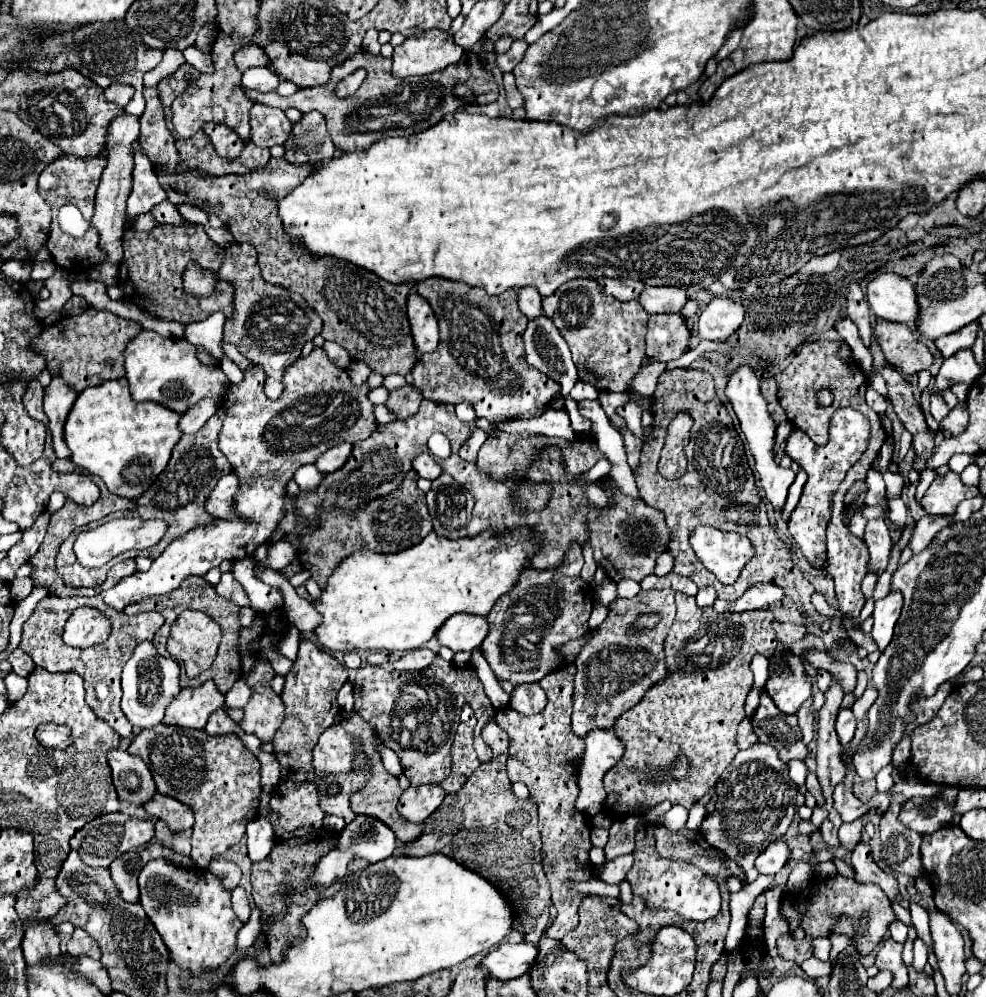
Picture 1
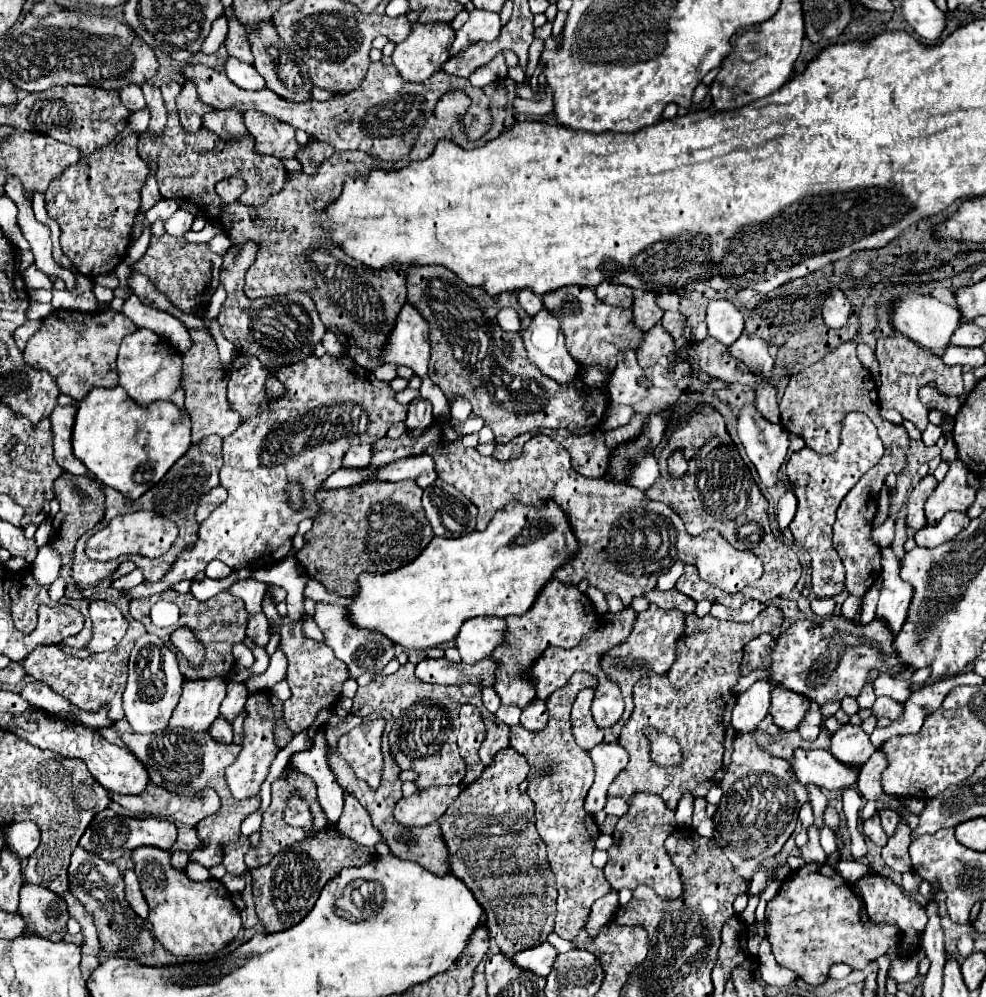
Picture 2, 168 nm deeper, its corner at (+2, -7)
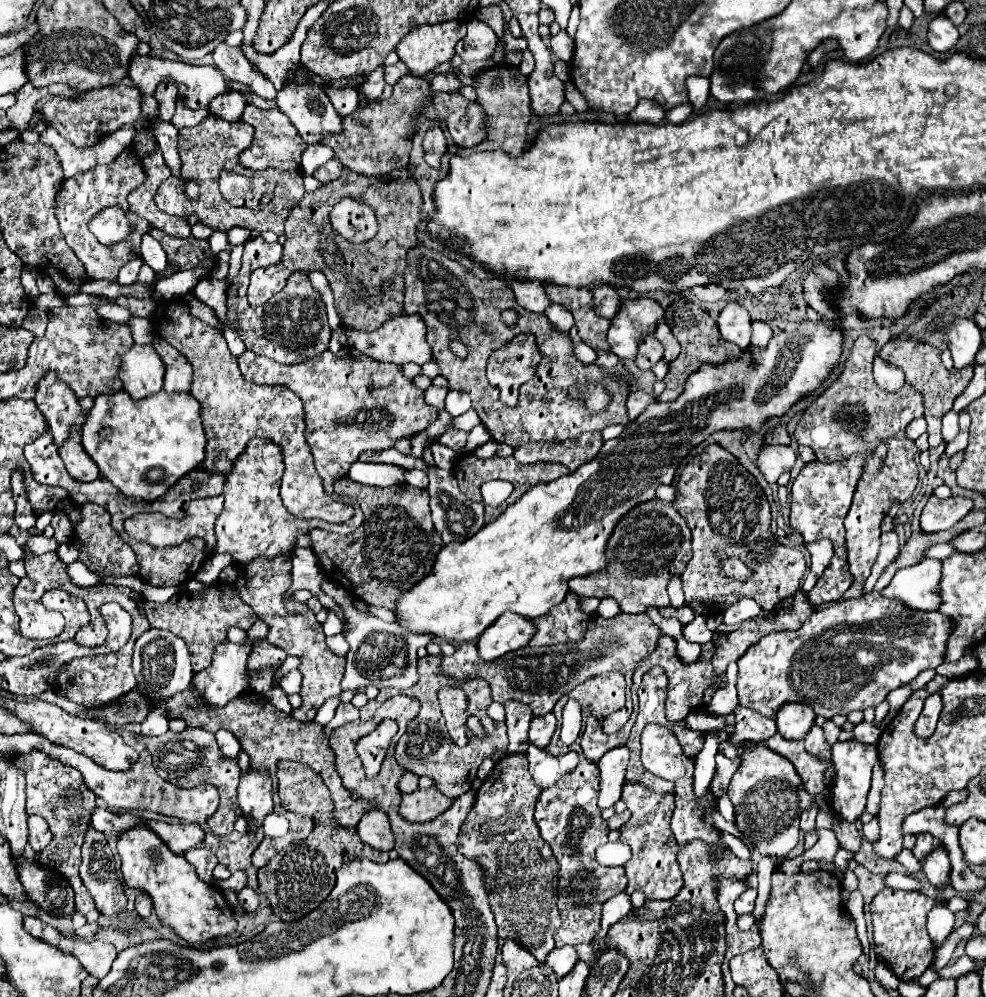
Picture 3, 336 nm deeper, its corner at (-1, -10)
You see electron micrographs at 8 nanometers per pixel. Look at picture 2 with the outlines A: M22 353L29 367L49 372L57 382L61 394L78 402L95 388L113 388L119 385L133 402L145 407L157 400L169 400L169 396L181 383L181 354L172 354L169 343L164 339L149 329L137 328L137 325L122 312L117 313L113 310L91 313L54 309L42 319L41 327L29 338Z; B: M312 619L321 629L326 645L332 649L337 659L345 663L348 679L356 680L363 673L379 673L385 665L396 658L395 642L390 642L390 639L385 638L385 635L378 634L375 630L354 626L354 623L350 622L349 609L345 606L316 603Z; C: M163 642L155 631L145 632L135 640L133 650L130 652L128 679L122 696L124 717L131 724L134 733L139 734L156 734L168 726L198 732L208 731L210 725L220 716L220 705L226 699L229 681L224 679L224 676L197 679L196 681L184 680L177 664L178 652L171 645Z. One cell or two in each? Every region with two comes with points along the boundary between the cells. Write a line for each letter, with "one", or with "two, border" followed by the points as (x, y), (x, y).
A: two, border (138, 328), (128, 333), (120, 342), (116, 358), (118, 384)
B: one
C: two, border (184, 680), (178, 702), (174, 706), (167, 722), (168, 725)

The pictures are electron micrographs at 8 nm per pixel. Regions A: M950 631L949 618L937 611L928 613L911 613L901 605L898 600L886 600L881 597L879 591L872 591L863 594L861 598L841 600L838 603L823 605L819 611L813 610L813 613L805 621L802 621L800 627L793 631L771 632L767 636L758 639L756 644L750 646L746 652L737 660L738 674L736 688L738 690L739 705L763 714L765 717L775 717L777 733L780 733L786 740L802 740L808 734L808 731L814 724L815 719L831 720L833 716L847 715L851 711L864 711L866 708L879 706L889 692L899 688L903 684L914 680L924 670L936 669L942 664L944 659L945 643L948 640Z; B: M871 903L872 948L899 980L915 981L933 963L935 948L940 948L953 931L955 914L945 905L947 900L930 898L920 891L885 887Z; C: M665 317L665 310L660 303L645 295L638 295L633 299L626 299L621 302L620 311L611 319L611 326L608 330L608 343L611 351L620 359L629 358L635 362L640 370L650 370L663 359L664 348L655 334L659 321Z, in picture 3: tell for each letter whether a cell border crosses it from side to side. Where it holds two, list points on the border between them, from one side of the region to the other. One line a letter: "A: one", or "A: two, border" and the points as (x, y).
A: two, border (774, 715), (783, 703), (802, 701), (818, 717)
B: two, border (945, 903), (938, 901), (926, 914), (926, 931), (935, 947)
C: two, border (652, 335), (648, 334), (639, 342), (633, 361)

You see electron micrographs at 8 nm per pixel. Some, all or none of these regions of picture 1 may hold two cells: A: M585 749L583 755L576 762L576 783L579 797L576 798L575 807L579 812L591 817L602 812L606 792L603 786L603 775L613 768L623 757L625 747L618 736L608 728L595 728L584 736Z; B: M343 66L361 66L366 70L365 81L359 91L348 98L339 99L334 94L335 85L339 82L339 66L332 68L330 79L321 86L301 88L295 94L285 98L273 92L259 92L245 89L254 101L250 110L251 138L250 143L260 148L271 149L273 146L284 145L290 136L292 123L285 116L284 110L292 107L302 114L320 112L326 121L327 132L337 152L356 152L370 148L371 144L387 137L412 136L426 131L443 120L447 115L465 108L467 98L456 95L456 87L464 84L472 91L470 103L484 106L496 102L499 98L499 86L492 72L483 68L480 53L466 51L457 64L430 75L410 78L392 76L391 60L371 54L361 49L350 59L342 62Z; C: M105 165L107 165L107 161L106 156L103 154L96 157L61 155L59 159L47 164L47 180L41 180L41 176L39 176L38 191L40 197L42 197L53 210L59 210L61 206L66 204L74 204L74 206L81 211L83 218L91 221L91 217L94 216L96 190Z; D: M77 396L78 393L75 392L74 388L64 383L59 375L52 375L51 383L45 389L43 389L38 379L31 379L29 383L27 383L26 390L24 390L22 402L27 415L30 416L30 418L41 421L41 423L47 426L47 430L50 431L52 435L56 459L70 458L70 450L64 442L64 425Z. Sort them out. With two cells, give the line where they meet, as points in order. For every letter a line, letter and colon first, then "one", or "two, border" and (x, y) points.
A: one
B: two, border (254, 103), (266, 103), (283, 111)
C: one
D: two, border (44, 389), (42, 402), (47, 425)

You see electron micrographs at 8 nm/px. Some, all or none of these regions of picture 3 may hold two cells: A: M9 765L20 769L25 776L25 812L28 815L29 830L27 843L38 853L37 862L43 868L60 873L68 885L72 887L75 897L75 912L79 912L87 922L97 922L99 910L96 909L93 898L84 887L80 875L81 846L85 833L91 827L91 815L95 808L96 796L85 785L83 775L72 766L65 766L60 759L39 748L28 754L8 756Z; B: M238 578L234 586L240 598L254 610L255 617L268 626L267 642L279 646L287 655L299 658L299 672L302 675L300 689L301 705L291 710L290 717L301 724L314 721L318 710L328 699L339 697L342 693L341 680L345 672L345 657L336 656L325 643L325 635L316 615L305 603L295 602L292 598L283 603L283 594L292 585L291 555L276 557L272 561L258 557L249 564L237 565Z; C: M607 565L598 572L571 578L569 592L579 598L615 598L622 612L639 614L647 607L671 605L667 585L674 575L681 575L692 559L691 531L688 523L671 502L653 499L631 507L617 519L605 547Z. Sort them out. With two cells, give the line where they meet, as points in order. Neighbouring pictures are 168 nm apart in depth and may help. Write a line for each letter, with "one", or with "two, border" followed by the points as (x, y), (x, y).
A: two, border (28, 815), (39, 815), (47, 824), (52, 835), (49, 842), (39, 853)
B: one
C: one

